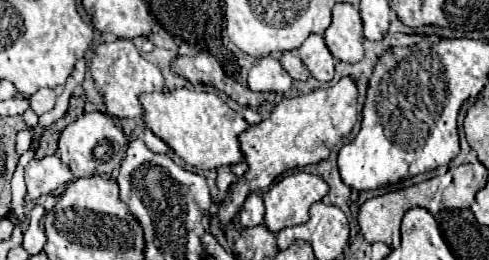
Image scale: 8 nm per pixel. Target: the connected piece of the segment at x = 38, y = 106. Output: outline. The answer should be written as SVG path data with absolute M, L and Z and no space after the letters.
M39 89L37 93L33 93L33 95L29 97L29 103L31 103L31 109L33 109L37 115L43 115L43 113L47 113L47 111L53 109L55 99L57 99L57 95L55 95L53 89Z

